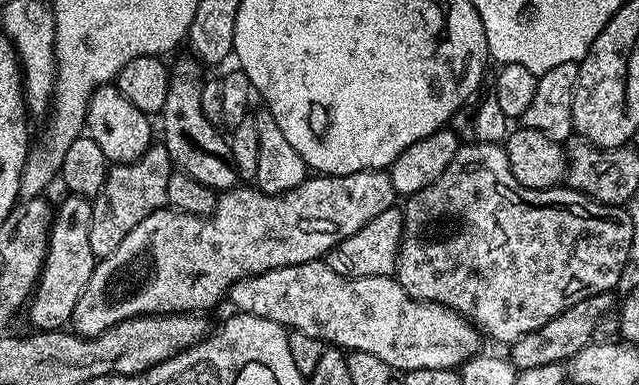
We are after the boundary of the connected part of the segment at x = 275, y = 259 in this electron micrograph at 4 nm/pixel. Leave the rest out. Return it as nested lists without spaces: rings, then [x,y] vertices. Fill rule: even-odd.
[[[370,171],[342,177],[313,175],[286,193],[264,193],[256,187],[226,189],[218,196],[217,205],[208,217],[179,213],[172,207],[155,211],[147,215],[111,255],[98,260],[83,295],[79,295],[79,303],[75,303],[72,332],[94,337],[132,317],[209,311],[205,309],[226,300],[229,290],[239,279],[279,267],[322,260],[340,241],[371,223],[375,215],[383,215],[383,211],[394,208],[396,201],[393,200],[398,197],[388,172]]]

